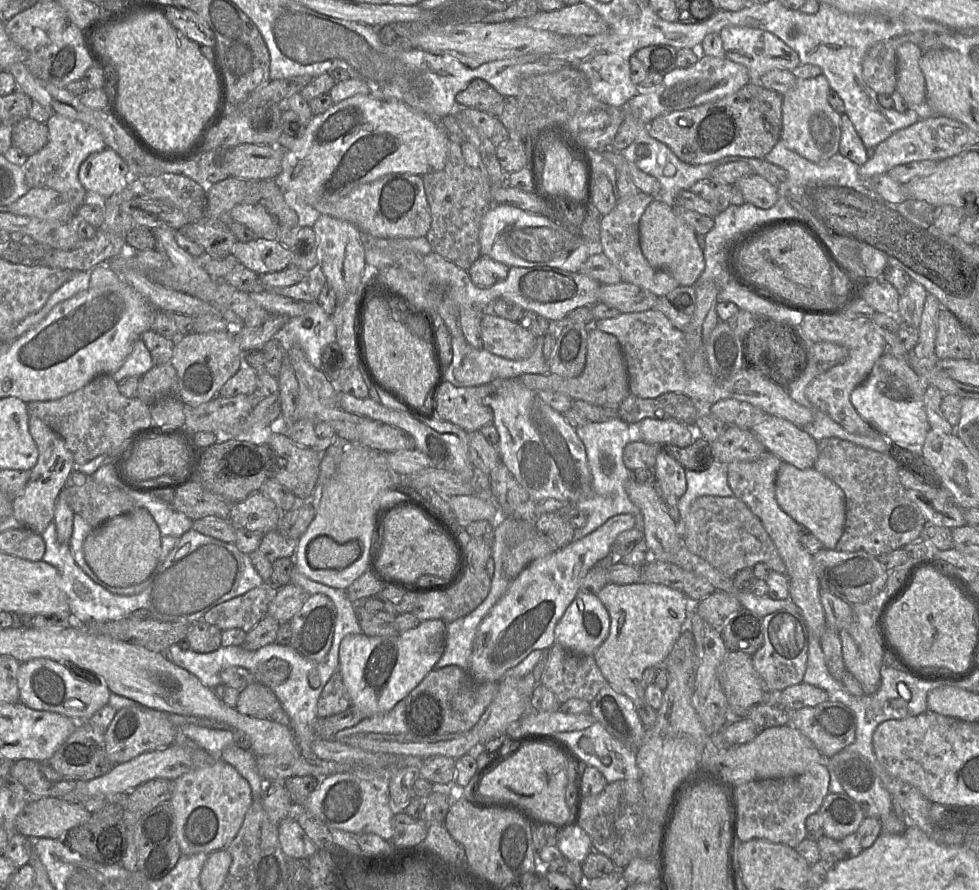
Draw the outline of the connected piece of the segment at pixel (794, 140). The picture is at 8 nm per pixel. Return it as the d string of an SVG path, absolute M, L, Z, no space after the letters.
M824 74L797 79L793 89L782 95L782 131L784 146L811 162L826 161L838 153L841 139L841 115L828 102L829 82Z

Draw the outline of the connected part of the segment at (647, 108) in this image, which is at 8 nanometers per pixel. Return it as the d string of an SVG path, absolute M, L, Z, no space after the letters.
M701 54L698 61L691 67L673 69L664 75L661 83L653 88L652 91L647 93L638 93L630 99L625 107L622 108L624 109L624 119L625 115L629 114L640 121L649 124L658 116L722 99L736 92L749 82L751 82L751 74L745 66L733 62L726 57L718 58Z

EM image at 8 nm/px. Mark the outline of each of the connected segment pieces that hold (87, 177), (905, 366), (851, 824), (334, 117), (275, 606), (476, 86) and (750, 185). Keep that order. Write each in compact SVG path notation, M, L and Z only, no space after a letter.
M106 147L82 162L78 179L86 191L106 199L128 187L131 177L125 160Z
M886 351L874 364L867 379L856 387L850 400L864 421L897 445L920 445L926 440L930 426L924 406L924 376L917 374L907 360Z
M828 793L817 813L824 836L836 841L856 833L866 818L859 804L845 793Z
M355 95L333 104L324 113L313 115L302 139L292 149L284 150L281 172L275 182L288 203L296 207L314 207L317 202L334 202L356 187L388 174L407 173L423 176L442 170L447 161L449 136L442 125L398 100L380 100L369 95Z
M289 583L278 588L276 596L269 605L267 614L279 623L290 622L309 596L302 587Z
M475 79L456 95L456 103L458 107L477 109L498 117L503 109L504 98L486 81Z
M756 173L740 178L735 185L742 192L745 202L758 208L769 209L777 202L777 185Z

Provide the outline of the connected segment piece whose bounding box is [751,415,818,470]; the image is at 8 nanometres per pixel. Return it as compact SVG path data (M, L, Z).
M768 415L751 430L765 449L782 461L801 470L814 467L818 457L817 441L800 427Z

